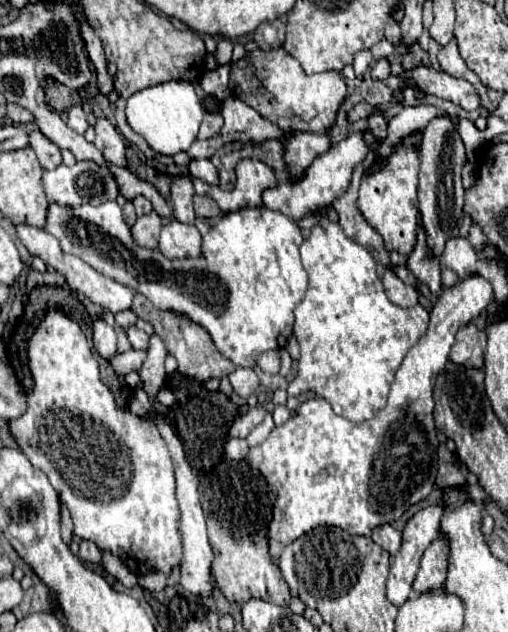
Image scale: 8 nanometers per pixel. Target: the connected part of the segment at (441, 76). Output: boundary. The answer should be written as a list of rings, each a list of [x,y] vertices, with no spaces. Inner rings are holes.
[[[417,65],[413,69],[401,71],[399,77],[413,79],[421,91],[435,95],[435,97],[441,97],[441,99],[447,99],[455,105],[461,105],[465,111],[479,109],[479,97],[475,93],[473,85],[465,79],[455,79],[447,73],[435,71],[429,65]]]

